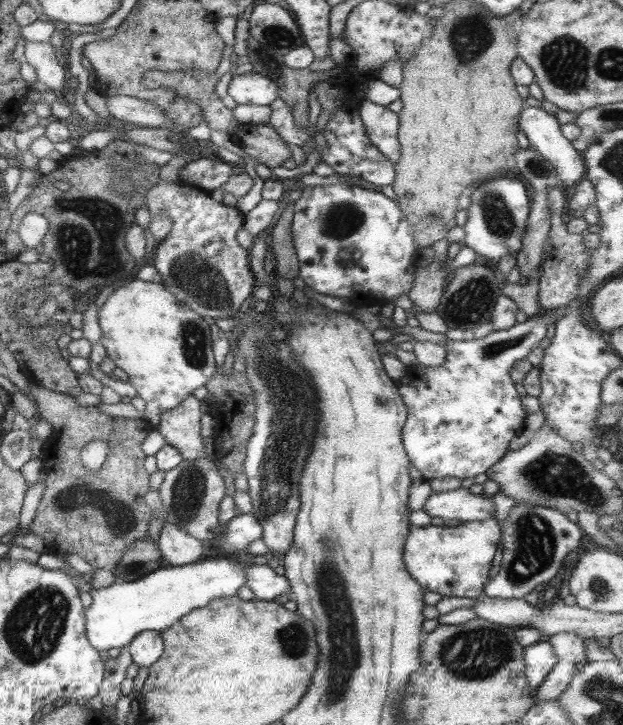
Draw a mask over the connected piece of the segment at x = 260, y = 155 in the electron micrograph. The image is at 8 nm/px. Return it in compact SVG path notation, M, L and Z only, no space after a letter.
M239 123L229 133L233 145L238 145L256 164L261 163L273 169L292 158L282 138L268 125Z

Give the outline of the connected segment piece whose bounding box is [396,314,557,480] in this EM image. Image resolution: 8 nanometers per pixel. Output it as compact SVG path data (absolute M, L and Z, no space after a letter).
M549 314L549 316L541 316L538 319L531 318L522 323L515 323L511 328L507 328L507 330L492 330L489 334L483 336L483 338L475 338L475 340L459 340L455 342L455 340L448 340L446 338L446 342L443 345L445 349L445 362L443 362L443 366L422 366L418 364L407 367L406 374L396 381L397 390L405 408L407 408L407 419L405 419L401 429L401 441L411 466L419 470L423 479L430 480L451 477L462 480L463 478L474 478L474 476L481 474L481 472L485 473L492 464L495 464L508 452L511 438L515 438L515 436L519 436L523 432L523 420L526 417L525 411L523 411L519 401L520 396L515 391L514 382L509 377L510 370L519 359L526 358L530 350L537 348L539 340L543 340L545 332L547 332L547 326L551 322L555 323L555 320L557 320L555 314Z

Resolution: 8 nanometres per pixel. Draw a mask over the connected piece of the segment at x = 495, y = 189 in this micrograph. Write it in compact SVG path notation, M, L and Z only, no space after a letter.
M516 174L483 181L468 194L471 201L467 210L467 221L462 227L465 231L461 242L472 249L474 254L486 258L488 265L494 267L505 255L516 255L521 251L521 238L531 206L530 191L527 184Z

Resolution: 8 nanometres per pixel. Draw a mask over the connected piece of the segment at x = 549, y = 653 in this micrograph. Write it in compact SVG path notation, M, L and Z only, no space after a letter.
M541 640L539 643L533 643L524 648L522 662L524 678L529 688L534 691L542 685L558 659L547 640Z

